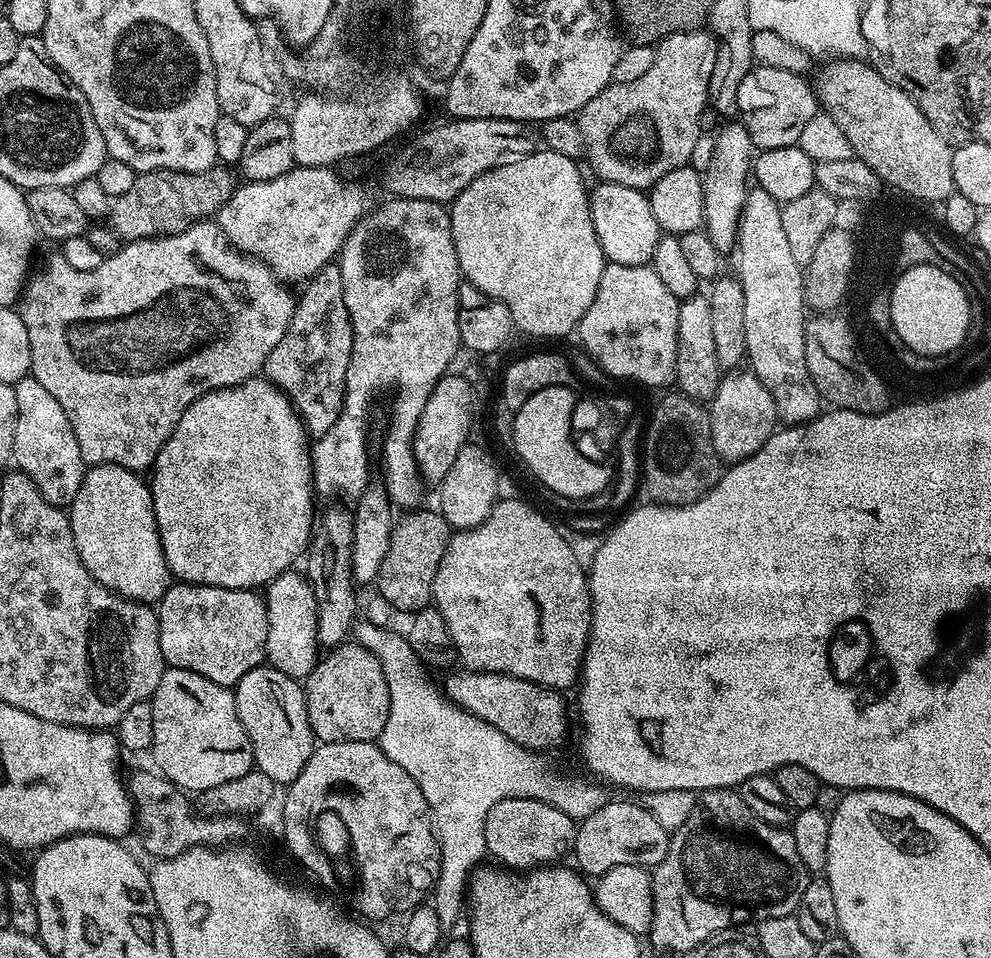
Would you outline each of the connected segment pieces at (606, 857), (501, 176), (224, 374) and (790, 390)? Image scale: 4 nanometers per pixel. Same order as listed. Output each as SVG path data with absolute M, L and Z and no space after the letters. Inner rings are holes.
M612 798L594 810L594 814L579 821L574 849L575 867L588 878L598 878L606 874L606 870L614 870L614 866L637 864L640 868L652 870L662 862L662 858L666 858L669 839L669 832L643 803L631 804L628 800Z
M537 150L526 158L518 158L518 162L510 162L506 166L498 166L470 182L458 198L450 204L450 226L454 234L454 250L458 254L458 266L461 277L478 290L482 290L490 298L502 302L510 310L513 325L520 328L528 336L564 336L567 332L577 331L582 314L590 310L590 302L594 302L594 294L598 294L598 281L602 279L602 270L606 263L604 251L594 234L594 222L590 218L588 198L589 189L584 189L584 180L580 177L577 161L566 158L557 152Z
M215 219L199 220L186 230L175 232L169 236L148 236L145 240L129 240L112 256L105 256L98 270L74 270L70 262L66 262L63 251L48 252L40 265L31 269L25 283L24 291L18 301L18 311L22 322L26 322L26 334L30 337L31 376L66 410L66 418L70 418L70 426L74 426L74 438L78 438L78 450L82 450L85 465L113 464L122 466L140 474L155 465L162 446L174 434L174 426L182 414L198 398L208 392L217 392L220 388L233 388L247 380L259 377L264 370L266 358L270 358L270 350L278 346L290 326L290 318L296 309L297 297L287 283L280 281L269 268L254 256L246 256L233 248L224 236L224 231Z
M752 186L746 194L744 209L740 214L740 235L738 237L738 253L740 252L740 272L738 279L742 286L742 294L746 298L746 360L750 370L756 375L766 390L770 390L770 398L774 398L777 417L785 425L807 424L822 411L822 401L817 391L812 389L808 373L804 369L803 349L804 322L806 305L804 303L804 272L798 262L794 262L794 254L790 251L790 241L786 238L786 230L782 226L780 203L766 190Z

